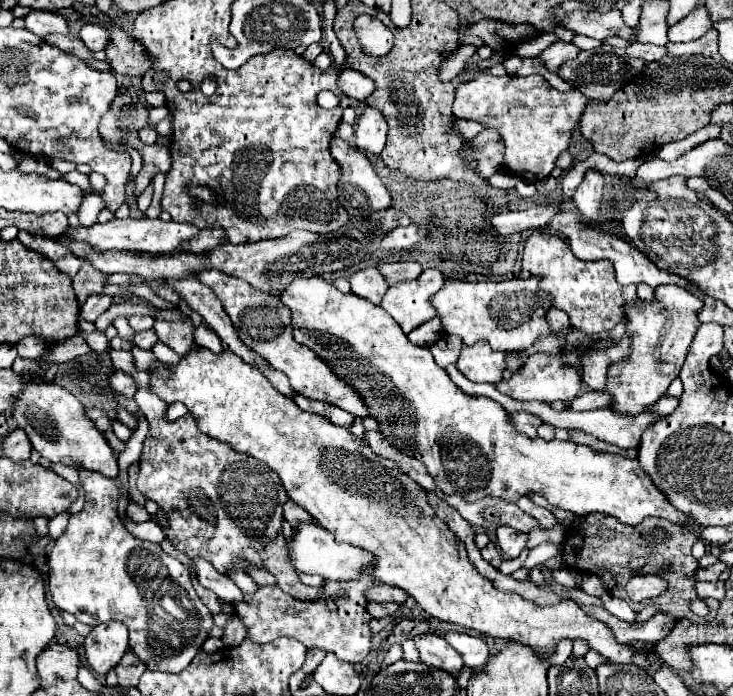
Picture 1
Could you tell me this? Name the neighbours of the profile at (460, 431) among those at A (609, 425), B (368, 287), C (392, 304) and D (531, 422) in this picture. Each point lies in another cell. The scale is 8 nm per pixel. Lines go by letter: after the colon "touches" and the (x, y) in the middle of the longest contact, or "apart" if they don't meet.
A: touches (475, 395)
B: touches (365, 299)
C: touches (393, 319)
D: touches (520, 432)

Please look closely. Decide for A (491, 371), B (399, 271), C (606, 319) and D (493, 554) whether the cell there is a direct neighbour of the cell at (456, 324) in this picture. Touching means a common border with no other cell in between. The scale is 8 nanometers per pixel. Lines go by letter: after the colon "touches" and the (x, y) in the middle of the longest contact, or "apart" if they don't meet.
A: touches (488, 344)
B: apart
C: touches (544, 291)
D: apart

